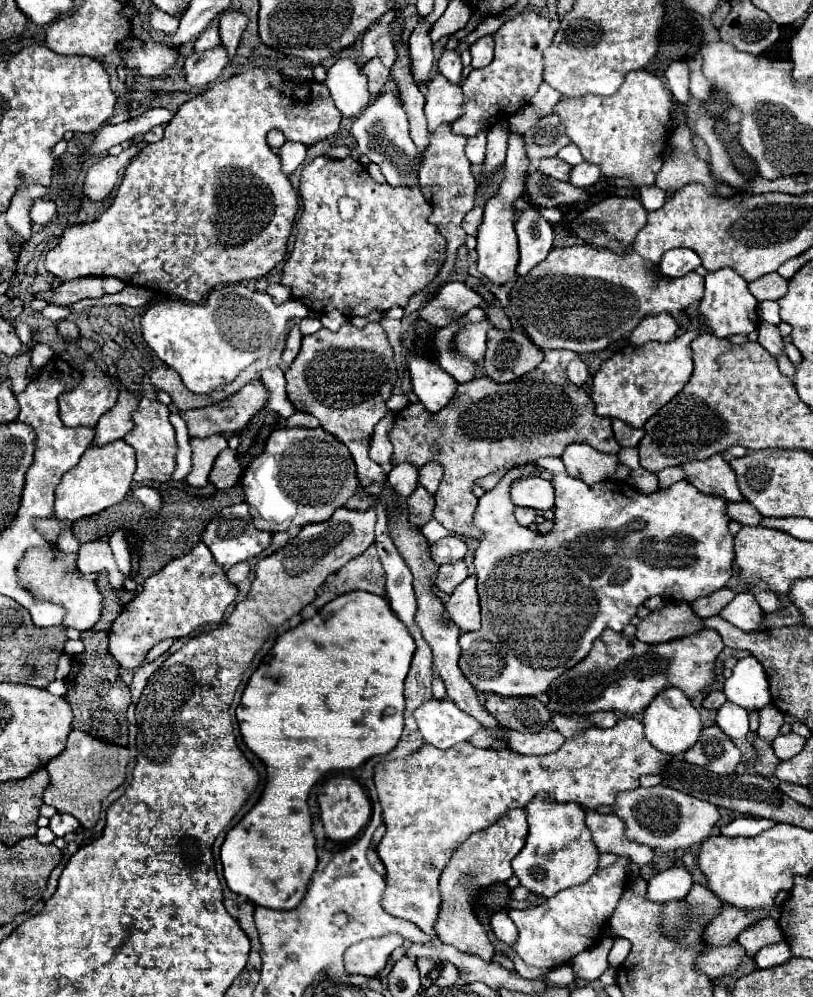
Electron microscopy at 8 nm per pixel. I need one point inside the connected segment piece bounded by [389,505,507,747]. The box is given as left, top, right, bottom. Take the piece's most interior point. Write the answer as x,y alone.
440,632

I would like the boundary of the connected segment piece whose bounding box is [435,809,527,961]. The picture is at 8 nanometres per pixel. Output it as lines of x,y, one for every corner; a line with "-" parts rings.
509,809
503,817
499,817
491,827
475,831
459,849
453,851
451,861
445,865
439,887
443,895
443,905
439,911
439,919
435,923
437,937
447,943
457,947
463,953
477,955
485,961
491,961
495,947
489,941
485,929
481,927
471,901
477,897
477,893
491,883
507,881
513,875
511,869
511,859
523,849
527,837
527,821
525,821
525,811
523,809

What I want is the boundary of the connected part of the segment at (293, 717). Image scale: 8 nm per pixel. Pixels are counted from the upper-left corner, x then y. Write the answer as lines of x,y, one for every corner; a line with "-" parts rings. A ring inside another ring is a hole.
351,591
351,593
339,595
337,599
329,601
315,617
299,623
297,627
293,627
293,629
289,629
289,631
285,631
285,633
281,633
277,637
277,641
271,647
267,659
251,675
251,679
249,679
249,683
247,683
243,695
241,695
241,703
237,707
237,721
239,721
239,731
241,731
243,743
247,745
249,751
253,751
265,763
267,783
265,783
263,795
257,801
257,805
227,833
227,837
225,837
225,841
221,845
223,875
225,875
225,881
227,881
227,887
233,893
245,895
255,905
269,907
269,909
293,909
293,907
297,907
301,903
301,899
307,893
307,885
311,881
315,865
317,865
315,837
313,837
313,831
311,831
311,813
309,813
309,805
307,805
309,791
317,783
317,779
321,779
325,773
339,771
339,769
355,769
355,767
363,765
367,759
371,759
375,755
389,753
399,743
399,737
401,737
401,731
403,731
403,711
405,711
403,681
407,677
413,653
415,653
415,641
409,635
407,627
397,619
397,615
389,607
387,599
383,599
379,595
373,595
373,593
367,593
367,591

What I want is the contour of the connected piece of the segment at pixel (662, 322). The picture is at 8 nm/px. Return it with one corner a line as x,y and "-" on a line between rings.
661,313
661,315
653,315
653,317
645,317
635,331
631,333
629,341
633,345
643,345
647,341
659,341
659,343
670,342
675,338
676,330
678,330
677,321
669,315
669,313

